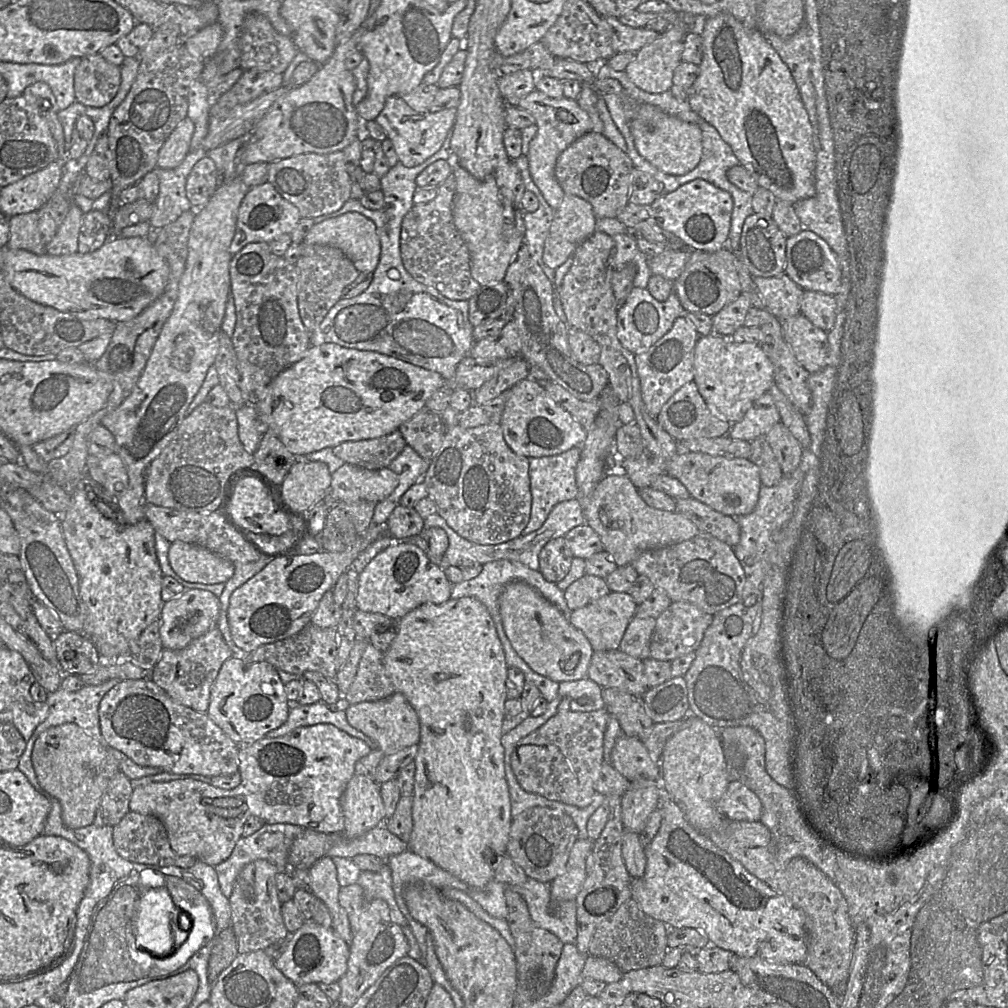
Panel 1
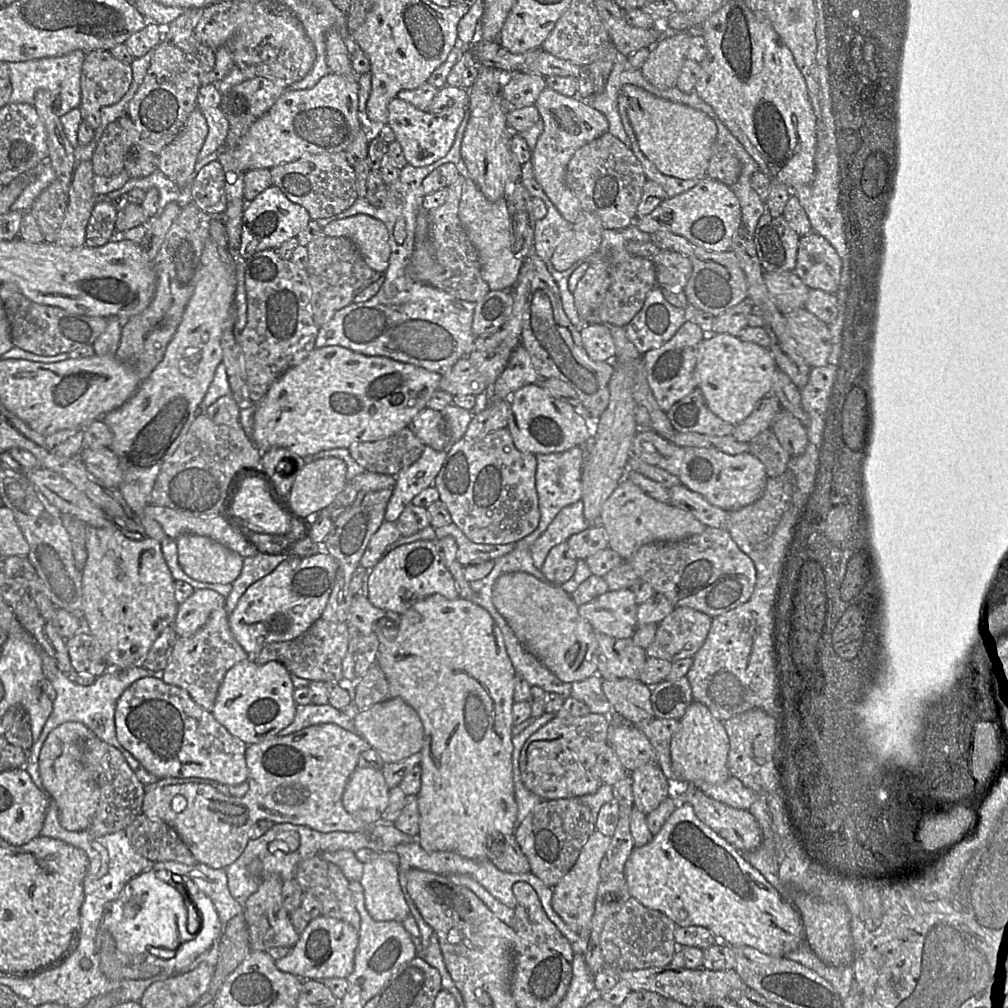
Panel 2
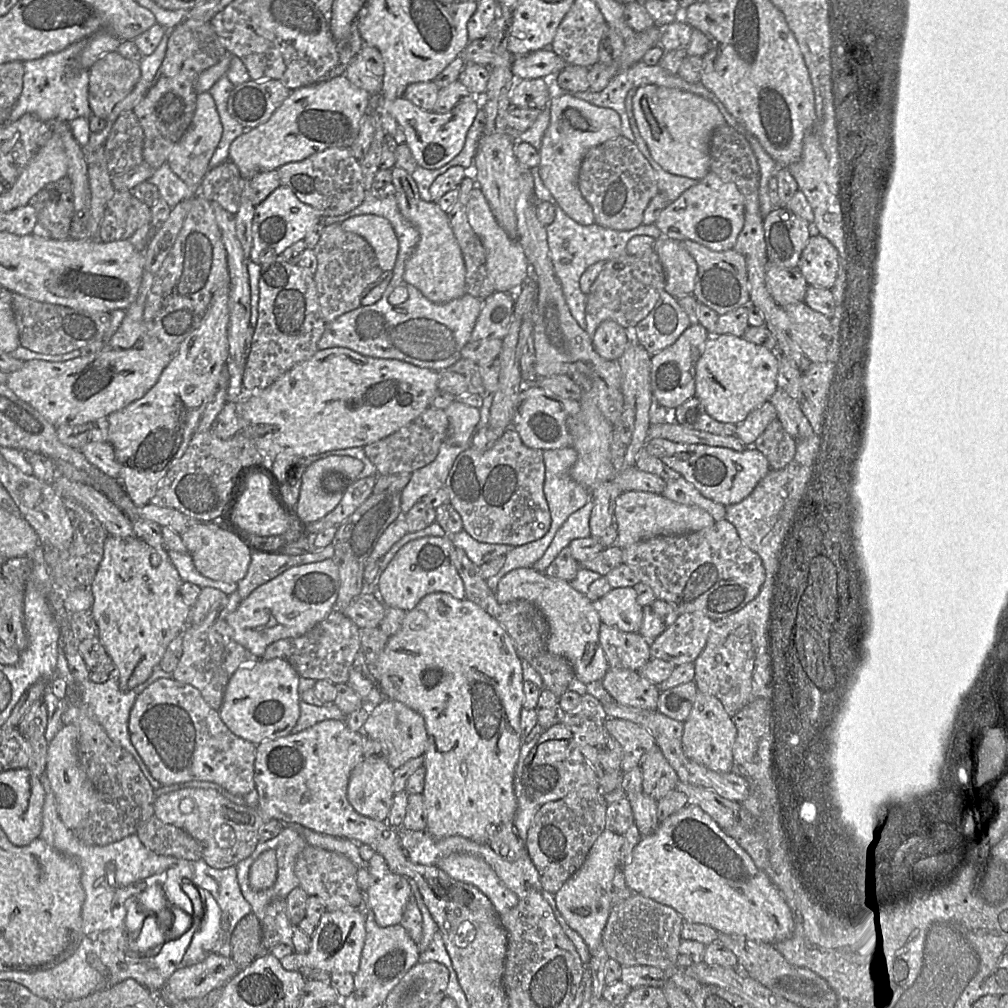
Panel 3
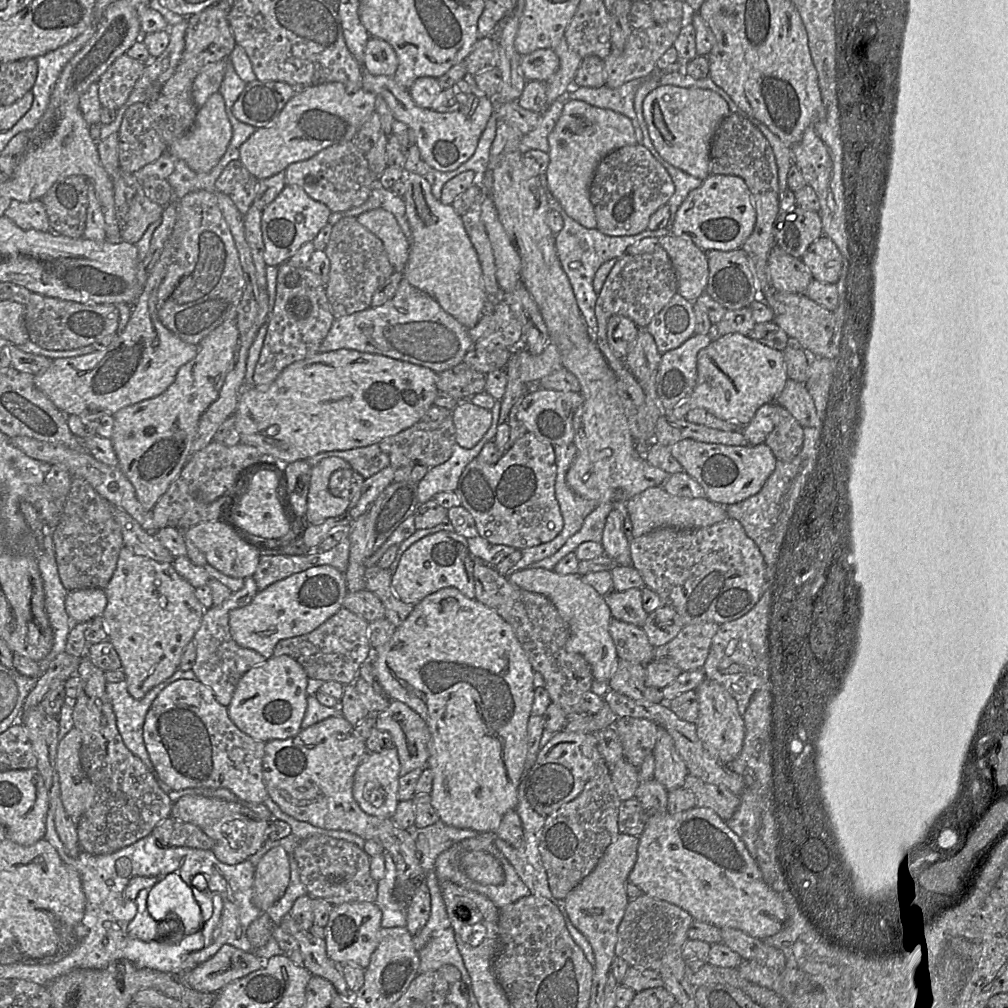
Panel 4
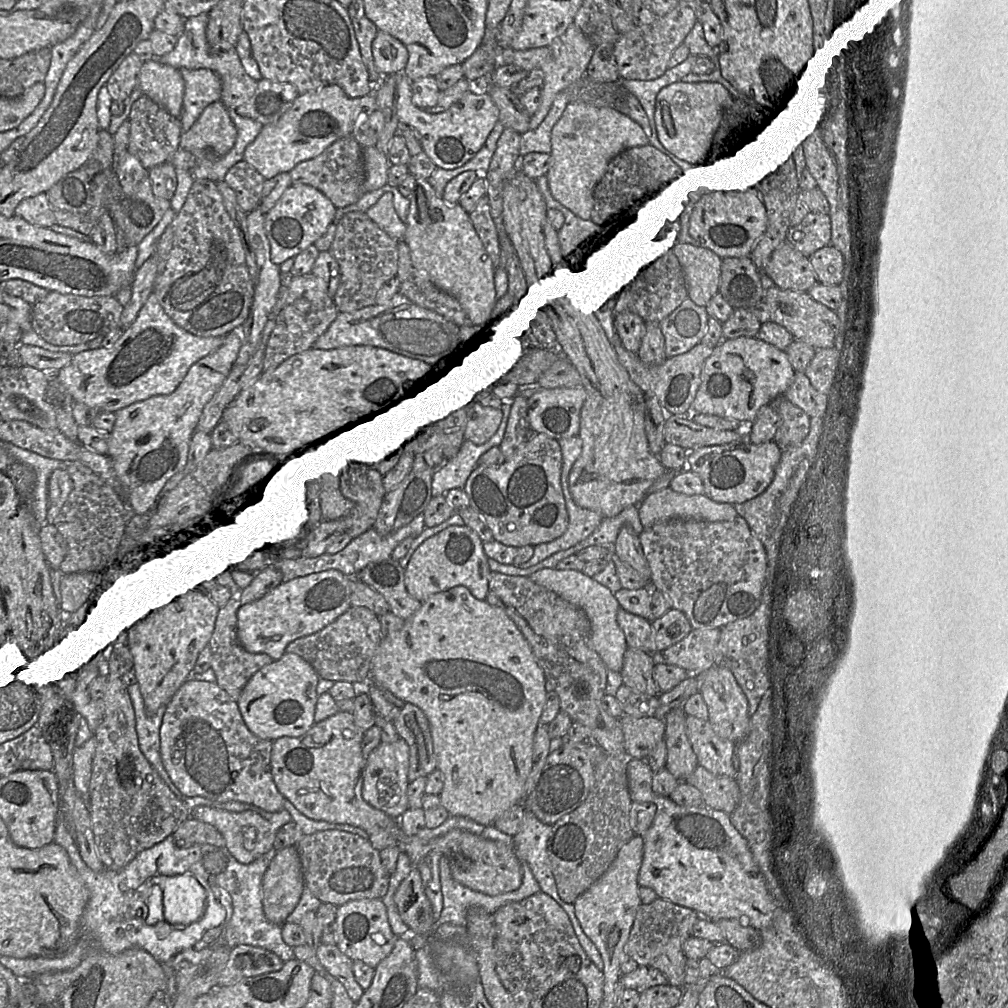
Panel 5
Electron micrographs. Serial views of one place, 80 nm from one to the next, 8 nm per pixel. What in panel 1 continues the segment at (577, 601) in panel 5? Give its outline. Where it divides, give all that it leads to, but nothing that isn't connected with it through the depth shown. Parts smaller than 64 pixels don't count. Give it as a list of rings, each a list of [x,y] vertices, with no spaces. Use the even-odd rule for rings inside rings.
[[[524,582],[508,584],[500,595],[499,611],[512,648],[532,670],[558,683],[587,677],[594,653],[589,640],[535,588]]]

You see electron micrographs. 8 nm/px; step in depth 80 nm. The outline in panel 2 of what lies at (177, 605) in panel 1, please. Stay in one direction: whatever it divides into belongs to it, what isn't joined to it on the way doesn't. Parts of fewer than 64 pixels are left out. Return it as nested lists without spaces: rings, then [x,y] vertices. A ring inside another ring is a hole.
[[[196,589],[189,598],[178,605],[172,625],[177,637],[186,638],[197,632],[214,610],[225,606],[225,599],[213,590]]]

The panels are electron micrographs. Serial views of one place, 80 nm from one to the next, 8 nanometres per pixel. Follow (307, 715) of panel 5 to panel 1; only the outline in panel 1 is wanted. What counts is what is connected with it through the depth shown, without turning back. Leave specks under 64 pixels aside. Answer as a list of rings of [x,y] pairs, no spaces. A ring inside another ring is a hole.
[[[230,657],[221,666],[217,678],[212,685],[208,716],[234,742],[247,745],[265,737],[265,735],[281,726],[288,718],[290,707],[277,669],[268,662],[251,662],[241,658]]]

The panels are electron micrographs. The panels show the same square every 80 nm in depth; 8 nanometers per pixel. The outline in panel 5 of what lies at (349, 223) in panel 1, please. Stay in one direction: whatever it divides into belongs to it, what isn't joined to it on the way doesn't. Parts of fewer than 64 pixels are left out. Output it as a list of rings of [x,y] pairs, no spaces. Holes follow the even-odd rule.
[[[385,193],[374,206],[366,211],[366,214],[391,238],[398,242],[404,241],[406,223],[399,218],[393,205],[391,193]]]

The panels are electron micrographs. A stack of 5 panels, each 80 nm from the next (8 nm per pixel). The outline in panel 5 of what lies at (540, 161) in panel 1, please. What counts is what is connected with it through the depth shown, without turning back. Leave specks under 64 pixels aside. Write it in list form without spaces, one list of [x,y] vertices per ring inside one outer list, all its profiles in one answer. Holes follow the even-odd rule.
[[[570,102],[566,106],[561,118],[559,119],[559,121],[556,123],[556,125],[552,129],[551,144],[552,144],[552,151],[550,153],[550,156],[552,157],[552,165],[546,177],[548,178],[549,188],[551,190],[553,197],[558,202],[560,202],[563,206],[571,210],[578,217],[582,218],[583,220],[592,221],[593,223],[595,223],[593,221],[593,217],[595,216],[595,203],[594,203],[594,196],[593,196],[594,189],[596,185],[598,184],[598,182],[603,177],[603,175],[605,174],[609,162],[619,153],[623,152],[624,150],[634,148],[634,147],[650,145],[648,136],[646,135],[643,128],[638,123],[636,123],[634,120],[629,118],[627,115],[622,114],[621,112],[618,112],[612,108],[607,108],[607,107],[600,108],[600,107],[595,107],[595,106],[582,103],[582,102]]]

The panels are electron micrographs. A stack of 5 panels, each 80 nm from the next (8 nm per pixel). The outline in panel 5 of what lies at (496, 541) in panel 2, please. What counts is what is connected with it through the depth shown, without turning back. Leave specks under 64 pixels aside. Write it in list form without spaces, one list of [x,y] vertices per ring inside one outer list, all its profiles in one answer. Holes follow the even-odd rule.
[[[535,434],[507,457],[503,464],[477,466],[468,477],[463,491],[469,498],[469,507],[481,516],[494,541],[516,548],[536,546],[562,536],[568,526],[568,513],[560,481],[561,467],[562,455],[558,440],[544,434]]]

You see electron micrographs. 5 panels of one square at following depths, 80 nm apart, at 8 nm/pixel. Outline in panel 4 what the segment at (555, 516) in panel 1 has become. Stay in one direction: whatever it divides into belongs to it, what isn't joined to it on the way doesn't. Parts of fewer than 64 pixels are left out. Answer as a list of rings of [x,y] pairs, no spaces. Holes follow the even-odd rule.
[[[613,502],[597,504],[593,511],[584,519],[582,527],[571,536],[565,544],[553,555],[532,563],[528,568],[542,568],[553,570],[555,565],[570,552],[575,552],[577,547],[584,542],[601,542],[606,518],[612,509],[619,510],[623,514],[624,528],[630,536],[632,524],[626,509],[626,502]]]

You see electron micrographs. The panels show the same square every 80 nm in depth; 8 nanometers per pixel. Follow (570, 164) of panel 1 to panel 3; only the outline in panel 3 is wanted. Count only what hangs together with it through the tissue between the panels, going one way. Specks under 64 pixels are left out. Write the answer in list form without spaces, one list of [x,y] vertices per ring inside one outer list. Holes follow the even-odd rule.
[[[623,136],[608,140],[586,153],[578,185],[592,207],[595,224],[616,231],[629,231],[640,226],[646,207],[660,192],[653,167],[637,145]]]

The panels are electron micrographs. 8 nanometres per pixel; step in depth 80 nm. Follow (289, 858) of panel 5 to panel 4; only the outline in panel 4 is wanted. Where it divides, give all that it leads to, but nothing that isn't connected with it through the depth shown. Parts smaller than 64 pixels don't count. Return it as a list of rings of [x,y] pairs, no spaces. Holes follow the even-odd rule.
[[[282,847],[268,850],[258,861],[254,874],[254,903],[262,912],[285,893],[290,881],[290,862]]]

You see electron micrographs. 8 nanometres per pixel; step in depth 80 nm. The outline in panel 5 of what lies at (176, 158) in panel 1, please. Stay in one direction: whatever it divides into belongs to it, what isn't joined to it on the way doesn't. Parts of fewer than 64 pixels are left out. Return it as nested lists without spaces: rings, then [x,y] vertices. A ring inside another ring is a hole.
[[[215,101],[202,111],[188,131],[181,135],[179,148],[190,152],[196,159],[206,159],[204,150],[211,150],[215,157],[225,155],[236,140],[236,128],[229,118],[222,101]]]

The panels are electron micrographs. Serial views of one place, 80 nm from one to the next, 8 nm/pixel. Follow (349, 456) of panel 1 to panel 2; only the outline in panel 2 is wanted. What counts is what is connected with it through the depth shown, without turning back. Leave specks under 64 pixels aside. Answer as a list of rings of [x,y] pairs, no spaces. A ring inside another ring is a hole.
[[[407,427],[388,438],[348,447],[351,457],[366,471],[396,476],[417,461],[425,445]]]

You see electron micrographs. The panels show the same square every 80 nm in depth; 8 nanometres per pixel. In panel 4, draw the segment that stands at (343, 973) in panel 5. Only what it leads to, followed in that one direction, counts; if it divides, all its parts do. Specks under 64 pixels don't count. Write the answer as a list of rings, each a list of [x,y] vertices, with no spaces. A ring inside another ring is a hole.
[[[290,914],[285,915],[281,922],[275,925],[275,927],[277,926],[280,926],[297,940],[298,949],[304,959],[303,966],[312,975],[320,976],[331,982],[337,992],[343,996],[355,994],[349,989],[344,978],[344,966],[336,963],[328,956],[324,939],[300,930]]]

